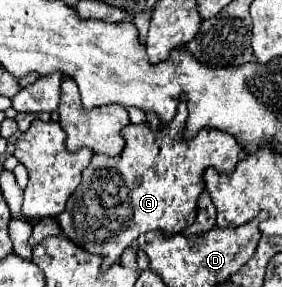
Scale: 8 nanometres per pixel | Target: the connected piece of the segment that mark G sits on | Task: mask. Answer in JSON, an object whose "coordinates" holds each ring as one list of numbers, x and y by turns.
{"coordinates":[[185,101,179,103,175,113,175,123,169,123,165,127,159,127,157,131,151,131,149,123,139,125,127,125,125,127,125,149,115,155,103,155,95,153,91,157,89,167,83,171,83,181,75,189,75,193,69,197,65,211,59,213,55,219,63,231,73,243,81,245,89,253,103,257,103,269,107,269,111,263,119,259,119,255,143,233,161,229,163,233,181,233,185,227,189,227,195,221,197,215,197,199,203,193,203,171,207,167,215,167,217,171,231,171,237,161,243,155,241,145,231,137,229,133,223,133,219,129,201,129,195,137,185,139,183,127,187,121,187,105]]}

